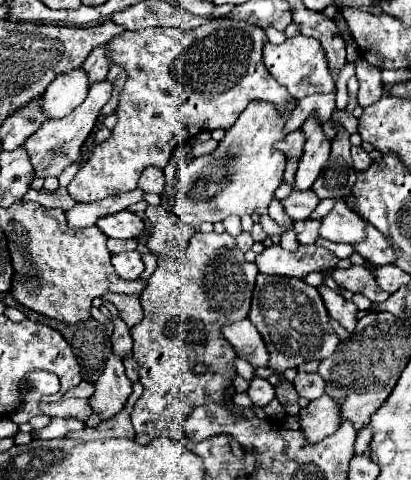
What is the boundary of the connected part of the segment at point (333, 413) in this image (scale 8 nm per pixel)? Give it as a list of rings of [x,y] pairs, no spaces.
[[[323,394],[321,398],[313,400],[305,410],[301,410],[299,418],[305,438],[309,438],[309,442],[319,442],[339,428],[341,408],[333,396]]]

